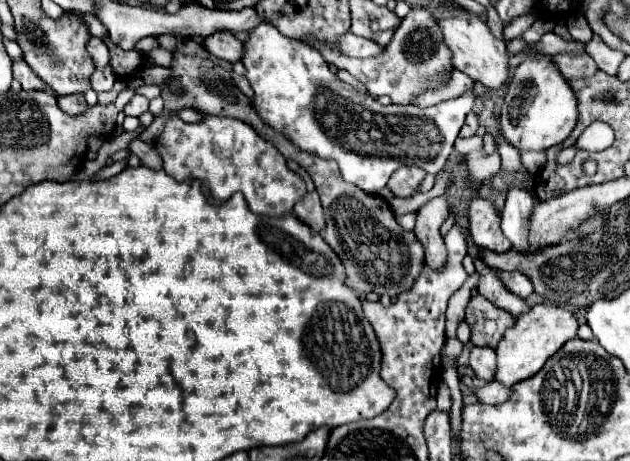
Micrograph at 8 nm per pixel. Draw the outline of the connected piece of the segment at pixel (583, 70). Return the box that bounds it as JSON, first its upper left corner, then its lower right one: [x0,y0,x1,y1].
[551,54,597,78]

